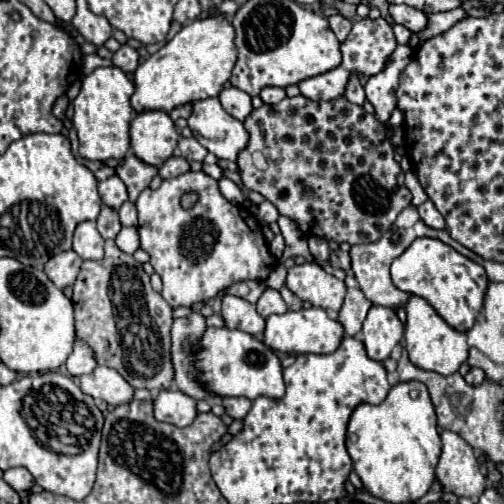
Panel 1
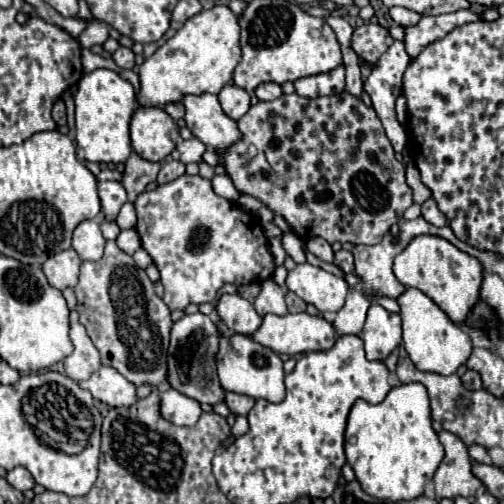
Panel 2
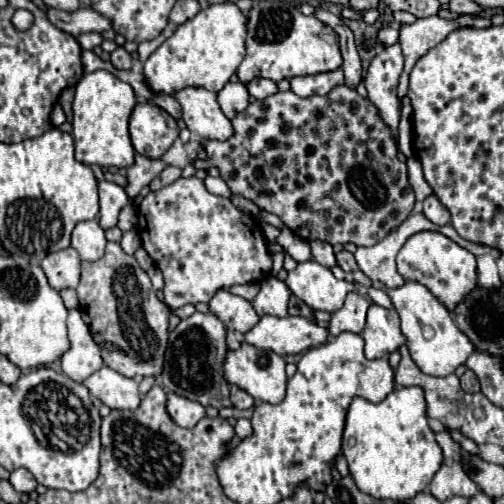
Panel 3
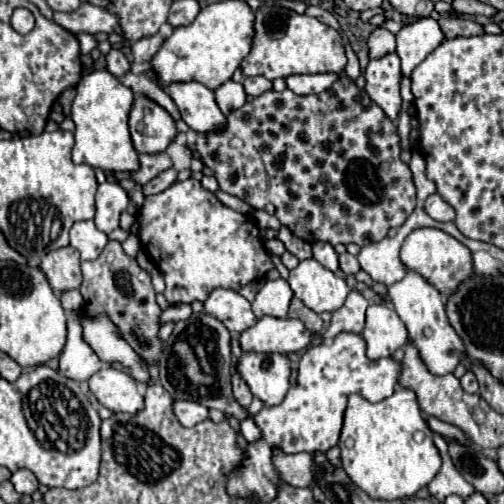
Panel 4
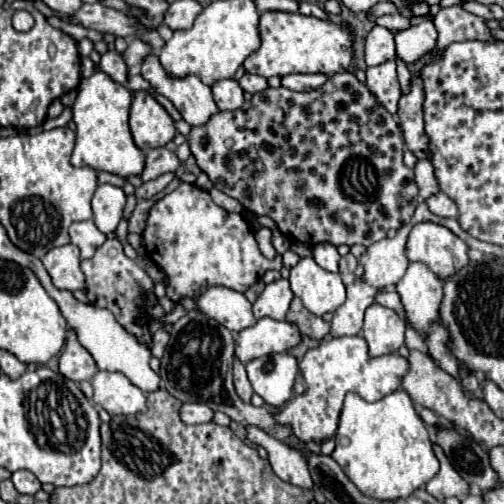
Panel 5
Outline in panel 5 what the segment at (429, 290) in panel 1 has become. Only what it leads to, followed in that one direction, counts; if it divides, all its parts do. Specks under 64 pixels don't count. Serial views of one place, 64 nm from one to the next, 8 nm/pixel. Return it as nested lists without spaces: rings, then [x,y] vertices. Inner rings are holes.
[[[420,222],[408,236],[406,256],[410,262],[428,264],[444,282],[452,272],[460,272],[468,264],[468,246],[444,226]]]

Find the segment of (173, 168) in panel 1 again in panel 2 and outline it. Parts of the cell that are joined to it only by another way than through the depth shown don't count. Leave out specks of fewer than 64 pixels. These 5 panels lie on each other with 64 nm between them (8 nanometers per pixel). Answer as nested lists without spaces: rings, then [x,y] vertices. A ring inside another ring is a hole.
[[[170,160],[166,164],[162,164],[160,168],[160,174],[158,174],[158,184],[164,184],[164,182],[170,182],[170,180],[176,180],[178,176],[182,176],[186,172],[186,164],[180,162],[180,160]]]

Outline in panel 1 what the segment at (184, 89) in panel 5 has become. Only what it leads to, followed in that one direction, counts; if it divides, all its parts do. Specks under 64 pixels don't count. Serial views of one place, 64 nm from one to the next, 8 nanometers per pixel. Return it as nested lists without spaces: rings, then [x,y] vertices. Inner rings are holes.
[[[218,98],[192,102],[194,112],[188,118],[188,128],[194,138],[220,160],[236,160],[248,146],[248,132],[244,124],[224,112]]]

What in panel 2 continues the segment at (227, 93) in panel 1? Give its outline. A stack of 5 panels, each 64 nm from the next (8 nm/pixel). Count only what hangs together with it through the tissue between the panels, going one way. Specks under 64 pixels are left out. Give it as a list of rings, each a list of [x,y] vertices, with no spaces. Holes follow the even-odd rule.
[[[228,84],[222,88],[222,92],[218,94],[222,110],[232,118],[232,120],[240,120],[240,116],[244,116],[250,108],[250,94],[234,84]]]

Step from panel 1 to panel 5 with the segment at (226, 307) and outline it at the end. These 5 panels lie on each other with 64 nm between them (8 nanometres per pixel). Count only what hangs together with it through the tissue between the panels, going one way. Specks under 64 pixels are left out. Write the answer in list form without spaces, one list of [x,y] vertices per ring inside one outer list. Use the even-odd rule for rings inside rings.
[[[212,286],[200,298],[196,298],[196,304],[202,314],[214,318],[232,332],[242,332],[244,328],[256,324],[252,304],[242,292],[224,286]]]

